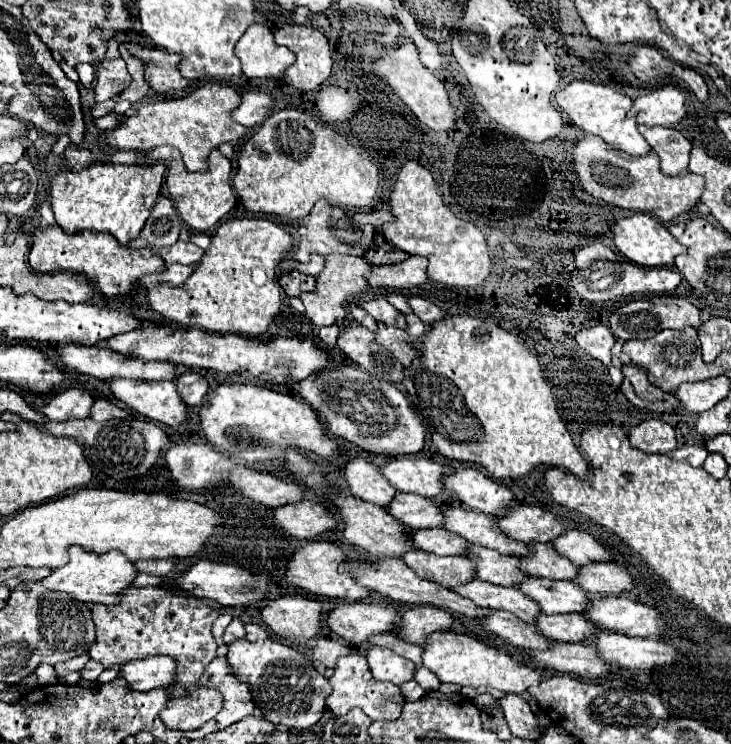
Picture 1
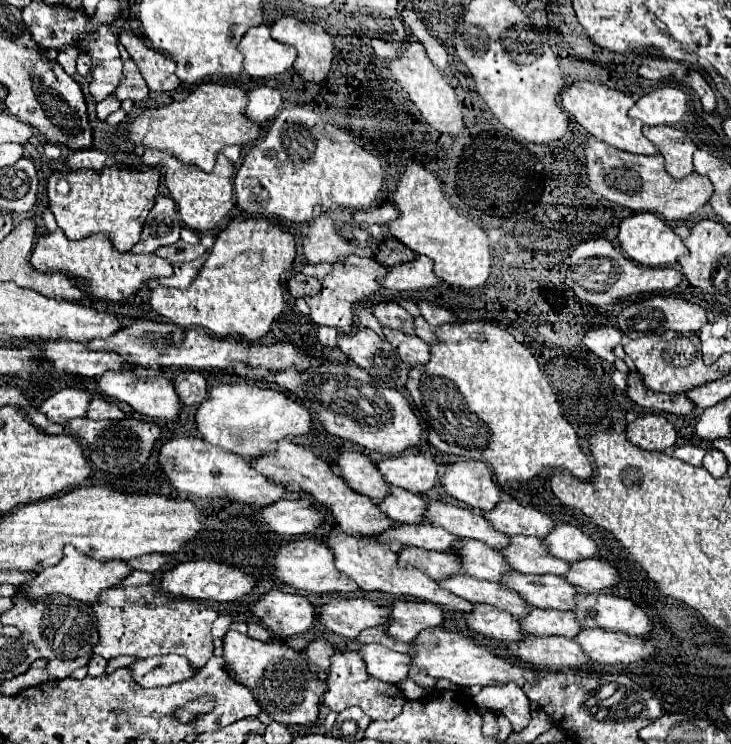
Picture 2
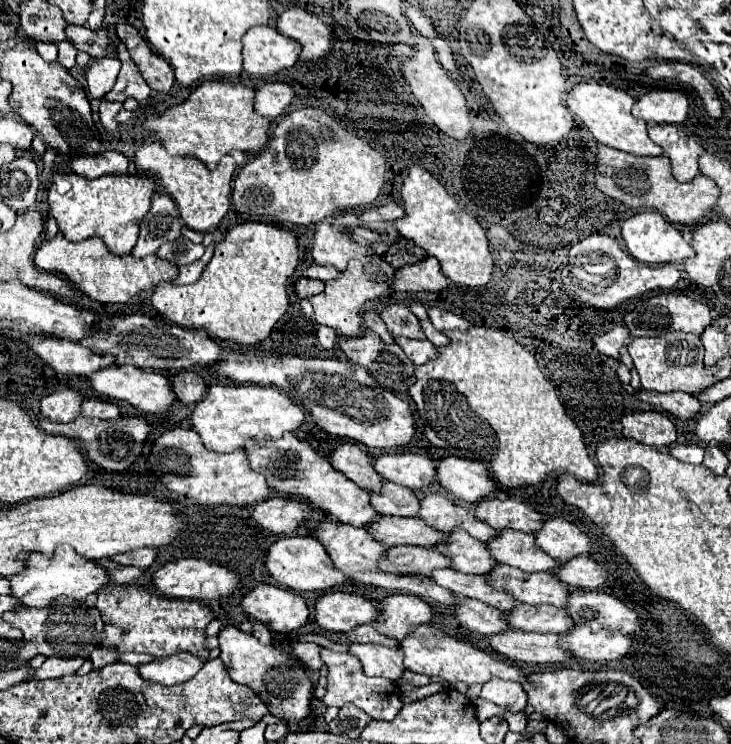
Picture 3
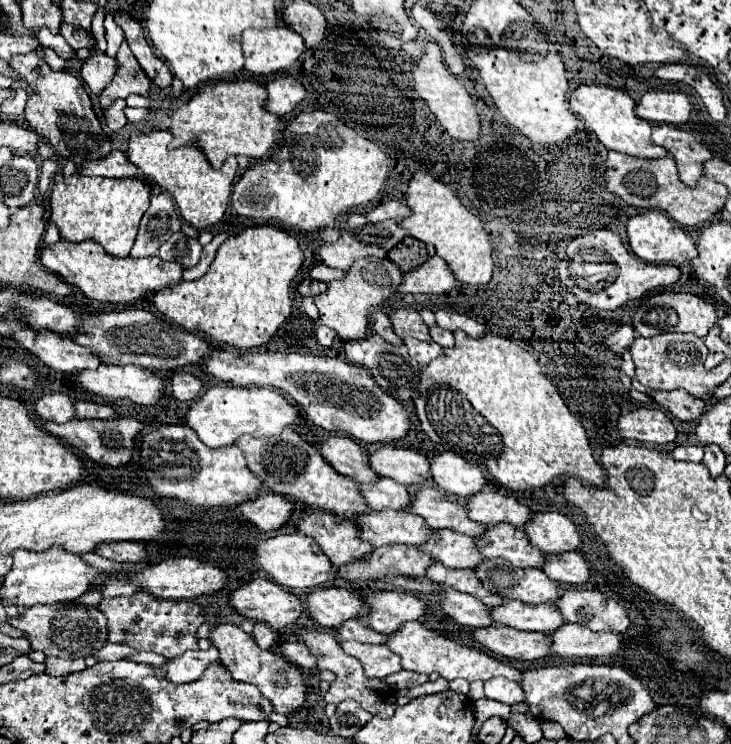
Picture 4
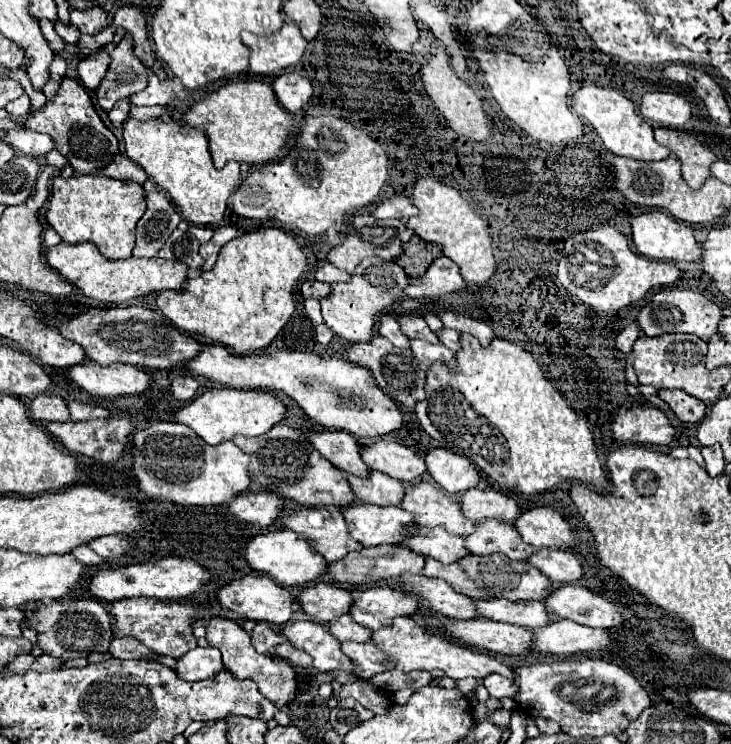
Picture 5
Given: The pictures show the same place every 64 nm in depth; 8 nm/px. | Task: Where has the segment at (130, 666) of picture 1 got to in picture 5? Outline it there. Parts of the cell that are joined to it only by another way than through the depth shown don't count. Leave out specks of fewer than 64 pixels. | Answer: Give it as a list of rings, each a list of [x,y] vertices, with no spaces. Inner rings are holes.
[[[198,646],[198,648],[186,652],[176,664],[178,676],[182,676],[184,680],[190,680],[190,682],[212,678],[222,668],[224,668],[224,664],[222,664],[220,650],[212,648],[212,646],[206,646],[206,648]]]

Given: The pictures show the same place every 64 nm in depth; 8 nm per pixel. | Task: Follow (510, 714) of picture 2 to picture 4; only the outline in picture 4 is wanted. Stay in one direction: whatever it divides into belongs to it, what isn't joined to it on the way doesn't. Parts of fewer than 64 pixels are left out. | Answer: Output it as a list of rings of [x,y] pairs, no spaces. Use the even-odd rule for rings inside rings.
[[[490,678],[488,682],[484,682],[484,694],[486,694],[486,698],[506,702],[510,706],[520,704],[524,698],[520,684],[506,680],[506,678]]]

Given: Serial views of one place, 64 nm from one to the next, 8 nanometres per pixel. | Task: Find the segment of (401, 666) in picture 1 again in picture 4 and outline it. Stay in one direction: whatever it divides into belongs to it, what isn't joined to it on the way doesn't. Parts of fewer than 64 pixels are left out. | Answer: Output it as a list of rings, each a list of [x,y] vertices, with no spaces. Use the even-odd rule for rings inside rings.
[[[342,642],[342,650],[362,662],[364,674],[368,678],[382,678],[382,676],[402,670],[400,658],[394,652],[390,652],[386,646],[362,644],[362,642]]]

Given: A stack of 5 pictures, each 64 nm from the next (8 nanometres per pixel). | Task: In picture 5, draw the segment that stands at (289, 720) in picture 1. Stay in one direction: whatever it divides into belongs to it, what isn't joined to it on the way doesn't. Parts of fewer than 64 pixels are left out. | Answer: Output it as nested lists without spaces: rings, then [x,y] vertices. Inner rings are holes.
[[[210,618],[208,626],[206,626],[206,640],[210,646],[216,646],[222,652],[222,662],[226,666],[226,670],[230,670],[236,678],[250,678],[256,682],[258,690],[262,696],[266,696],[270,702],[274,702],[278,708],[282,708],[284,704],[288,704],[294,698],[296,692],[296,672],[294,668],[274,656],[266,656],[254,650],[250,636],[244,632],[244,628],[228,618]]]

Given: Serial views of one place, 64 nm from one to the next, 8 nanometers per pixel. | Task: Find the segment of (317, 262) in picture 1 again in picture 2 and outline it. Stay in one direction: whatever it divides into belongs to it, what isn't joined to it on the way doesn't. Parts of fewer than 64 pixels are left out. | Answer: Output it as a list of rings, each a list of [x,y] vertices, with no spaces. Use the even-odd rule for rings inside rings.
[[[306,264],[302,268],[302,274],[312,276],[312,278],[318,278],[318,280],[326,278],[330,272],[332,272],[332,264],[314,264],[314,266],[312,264]]]

